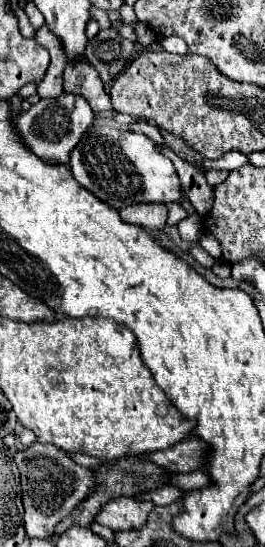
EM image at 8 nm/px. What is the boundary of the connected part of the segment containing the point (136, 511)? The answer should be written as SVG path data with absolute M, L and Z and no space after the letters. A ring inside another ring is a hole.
M121 497L117 501L107 503L99 517L97 523L113 529L113 531L121 531L121 529L139 529L147 515L153 511L155 503L153 501L139 501L137 497Z

